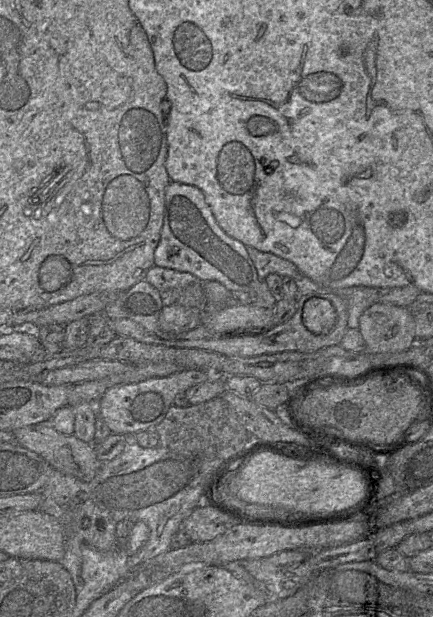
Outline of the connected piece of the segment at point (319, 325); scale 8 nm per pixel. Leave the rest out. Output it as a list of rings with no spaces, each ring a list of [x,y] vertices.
[[[313,297],[305,303],[303,324],[314,334],[329,333],[335,327],[337,318],[334,306],[327,299]]]

